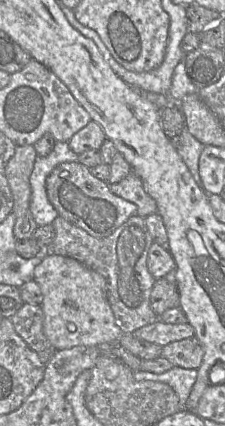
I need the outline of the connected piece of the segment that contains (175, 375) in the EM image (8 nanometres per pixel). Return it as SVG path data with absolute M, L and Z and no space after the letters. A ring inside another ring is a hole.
M173 367L162 374L134 371L133 377L137 381L153 381L169 385L177 394L180 404L184 408L196 381L197 370Z

